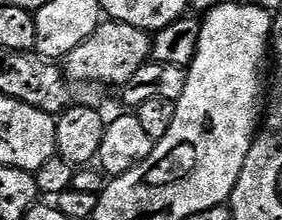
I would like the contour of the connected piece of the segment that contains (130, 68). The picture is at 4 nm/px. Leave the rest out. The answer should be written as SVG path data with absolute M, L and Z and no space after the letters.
M110 20L100 21L98 28L85 40L85 44L77 44L73 52L62 59L61 69L72 83L98 82L104 88L122 88L151 57L152 35L141 28L133 28L133 24L121 24Z

